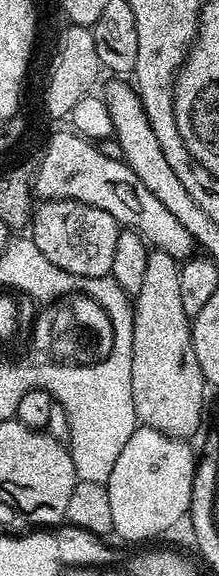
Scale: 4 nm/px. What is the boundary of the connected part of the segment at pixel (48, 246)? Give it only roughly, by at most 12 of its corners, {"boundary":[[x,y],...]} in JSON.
{"boundary":[[54,198],[33,211],[35,248],[80,278],[112,271],[103,208]]}

